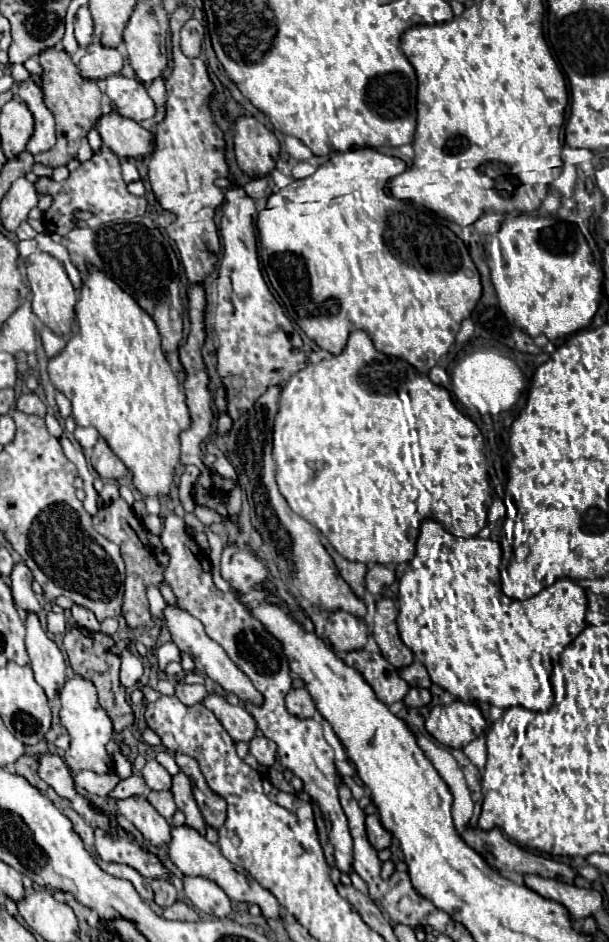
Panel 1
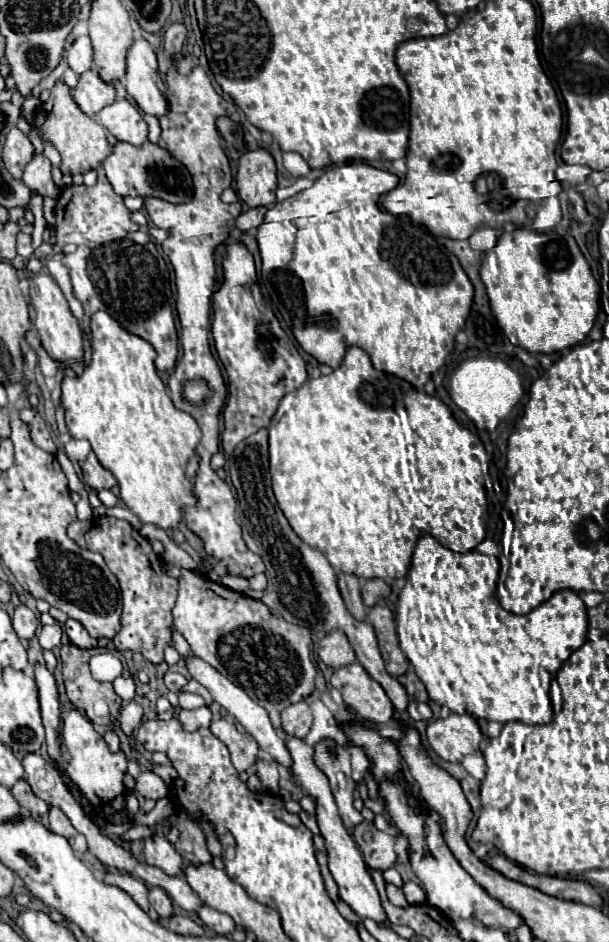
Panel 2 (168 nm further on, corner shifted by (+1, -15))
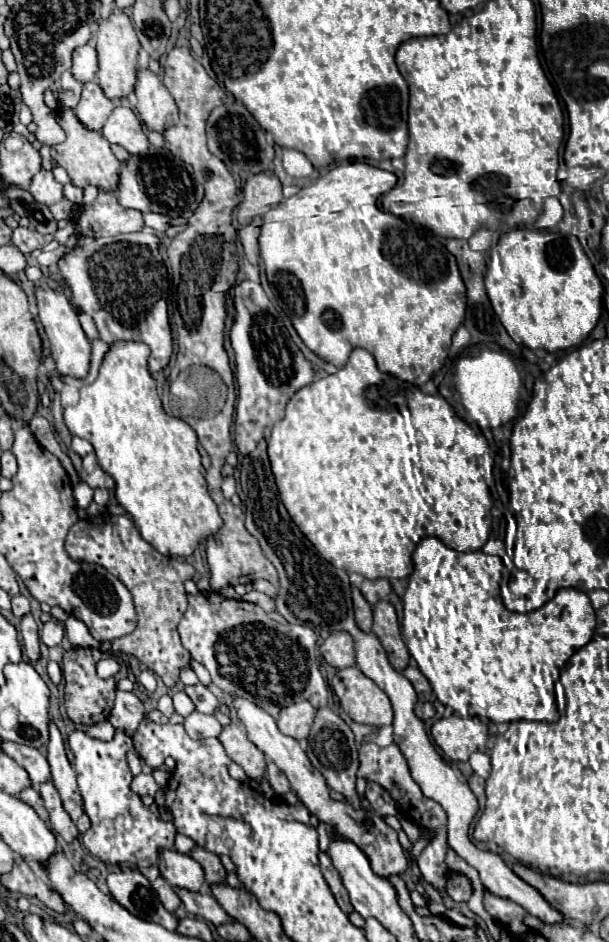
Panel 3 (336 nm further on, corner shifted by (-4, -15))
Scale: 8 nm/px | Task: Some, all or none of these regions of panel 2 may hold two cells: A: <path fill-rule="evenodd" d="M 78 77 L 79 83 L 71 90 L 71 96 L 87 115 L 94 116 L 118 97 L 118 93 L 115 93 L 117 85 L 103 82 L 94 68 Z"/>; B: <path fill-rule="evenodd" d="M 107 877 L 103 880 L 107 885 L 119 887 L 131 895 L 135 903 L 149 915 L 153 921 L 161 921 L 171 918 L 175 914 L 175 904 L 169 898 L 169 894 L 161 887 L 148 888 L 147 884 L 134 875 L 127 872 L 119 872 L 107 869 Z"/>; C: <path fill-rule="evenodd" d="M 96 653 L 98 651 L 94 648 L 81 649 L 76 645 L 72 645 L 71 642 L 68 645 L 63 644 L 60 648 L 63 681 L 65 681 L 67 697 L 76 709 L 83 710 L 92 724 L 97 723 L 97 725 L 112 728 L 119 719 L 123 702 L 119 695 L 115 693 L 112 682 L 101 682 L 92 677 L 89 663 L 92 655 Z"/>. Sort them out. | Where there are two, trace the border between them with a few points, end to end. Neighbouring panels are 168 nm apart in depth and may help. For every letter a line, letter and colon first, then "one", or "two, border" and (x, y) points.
A: one
B: two, border (150, 888), (147, 894), (148, 902), (161, 919)
C: one

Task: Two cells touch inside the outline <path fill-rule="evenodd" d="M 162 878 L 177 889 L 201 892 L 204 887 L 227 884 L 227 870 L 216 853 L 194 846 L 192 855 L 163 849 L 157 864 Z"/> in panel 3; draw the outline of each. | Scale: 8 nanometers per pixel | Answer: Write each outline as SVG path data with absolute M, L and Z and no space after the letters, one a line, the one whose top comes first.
M194 846L192 851L193 859L200 863L205 874L206 887L217 884L227 884L226 873L227 870L221 863L221 859L216 853L210 853L201 847Z
M163 849L159 853L157 865L162 878L174 888L201 892L206 887L204 869L188 854Z

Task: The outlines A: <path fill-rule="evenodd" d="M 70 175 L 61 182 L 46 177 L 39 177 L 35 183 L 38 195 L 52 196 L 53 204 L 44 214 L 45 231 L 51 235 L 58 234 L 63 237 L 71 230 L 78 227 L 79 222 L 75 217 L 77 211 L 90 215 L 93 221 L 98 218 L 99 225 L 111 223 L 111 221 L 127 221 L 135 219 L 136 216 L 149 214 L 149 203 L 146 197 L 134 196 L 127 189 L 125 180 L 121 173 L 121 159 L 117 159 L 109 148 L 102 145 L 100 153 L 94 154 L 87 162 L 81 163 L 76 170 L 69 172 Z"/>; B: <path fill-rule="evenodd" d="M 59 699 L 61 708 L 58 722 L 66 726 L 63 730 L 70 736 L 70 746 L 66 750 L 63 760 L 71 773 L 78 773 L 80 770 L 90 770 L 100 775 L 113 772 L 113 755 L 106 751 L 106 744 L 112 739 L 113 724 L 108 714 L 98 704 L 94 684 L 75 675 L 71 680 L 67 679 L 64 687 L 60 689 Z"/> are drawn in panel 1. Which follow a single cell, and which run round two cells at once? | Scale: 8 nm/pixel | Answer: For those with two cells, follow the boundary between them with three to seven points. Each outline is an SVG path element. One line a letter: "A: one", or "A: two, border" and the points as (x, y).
A: one
B: one

